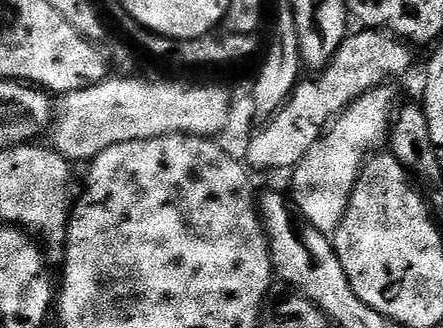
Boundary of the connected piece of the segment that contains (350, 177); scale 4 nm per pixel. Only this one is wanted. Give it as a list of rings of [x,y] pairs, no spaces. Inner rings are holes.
[[[382,86],[363,94],[333,121],[328,131],[315,142],[315,146],[307,150],[303,162],[292,169],[292,203],[307,218],[307,222],[311,222],[311,226],[315,226],[315,230],[324,236],[331,238],[337,233],[345,212],[349,209],[349,200],[353,197],[366,159],[384,149],[390,139],[391,121],[395,115],[391,89],[392,87]]]

